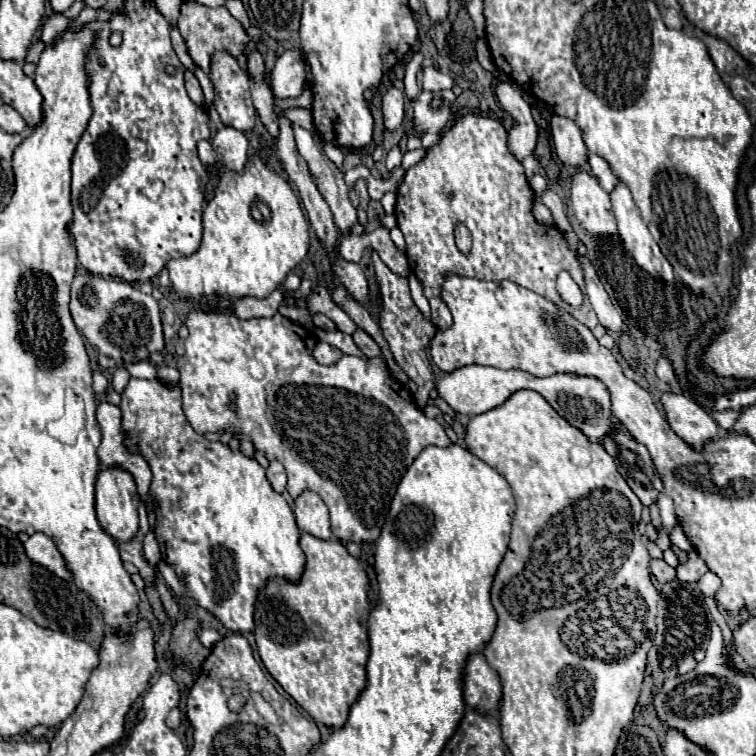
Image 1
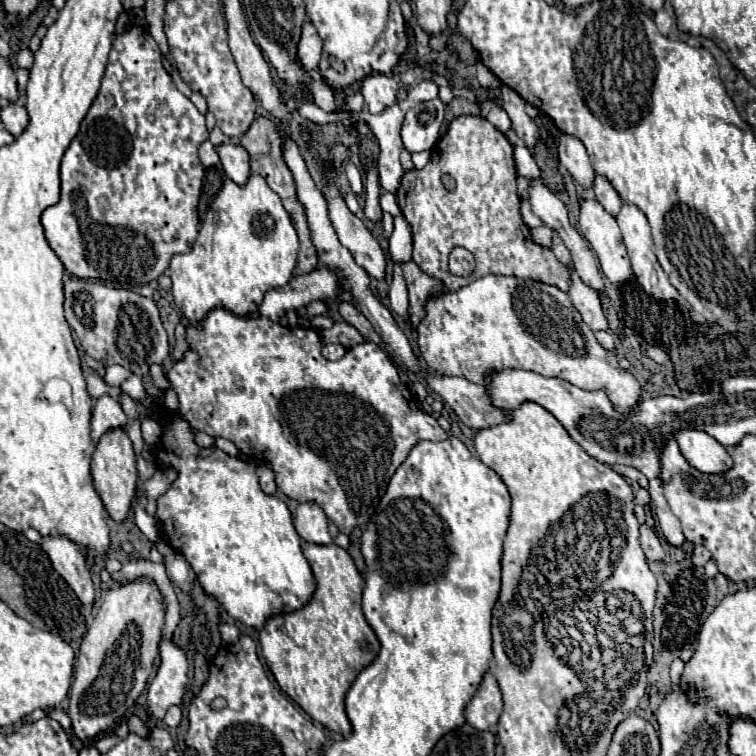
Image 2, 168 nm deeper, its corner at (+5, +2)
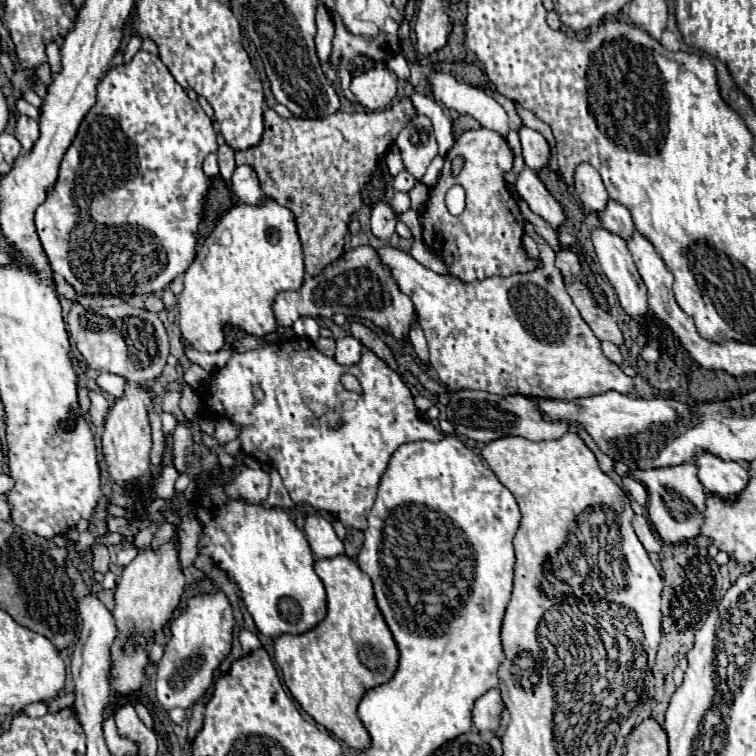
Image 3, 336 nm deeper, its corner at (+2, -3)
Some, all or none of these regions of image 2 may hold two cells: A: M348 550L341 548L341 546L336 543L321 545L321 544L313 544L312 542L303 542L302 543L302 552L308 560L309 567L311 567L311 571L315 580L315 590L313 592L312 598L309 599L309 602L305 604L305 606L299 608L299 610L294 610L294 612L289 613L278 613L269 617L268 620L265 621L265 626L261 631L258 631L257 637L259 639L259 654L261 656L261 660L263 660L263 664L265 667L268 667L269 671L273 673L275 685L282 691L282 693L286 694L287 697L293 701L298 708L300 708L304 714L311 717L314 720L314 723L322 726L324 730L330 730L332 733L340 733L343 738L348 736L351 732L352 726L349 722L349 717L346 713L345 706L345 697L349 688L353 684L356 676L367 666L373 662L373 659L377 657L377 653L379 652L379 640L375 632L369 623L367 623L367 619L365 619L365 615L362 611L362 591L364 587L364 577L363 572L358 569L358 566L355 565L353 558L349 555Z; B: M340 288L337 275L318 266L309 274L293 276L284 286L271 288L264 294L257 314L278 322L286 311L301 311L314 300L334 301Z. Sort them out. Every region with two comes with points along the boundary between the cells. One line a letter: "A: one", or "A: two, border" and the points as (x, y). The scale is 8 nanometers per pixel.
A: one
B: one

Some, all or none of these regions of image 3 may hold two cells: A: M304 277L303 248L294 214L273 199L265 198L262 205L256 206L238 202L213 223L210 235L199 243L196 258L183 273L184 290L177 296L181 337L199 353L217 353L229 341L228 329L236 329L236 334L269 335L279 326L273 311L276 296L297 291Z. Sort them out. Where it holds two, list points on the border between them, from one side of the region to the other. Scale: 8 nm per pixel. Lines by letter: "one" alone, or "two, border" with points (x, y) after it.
A: one

